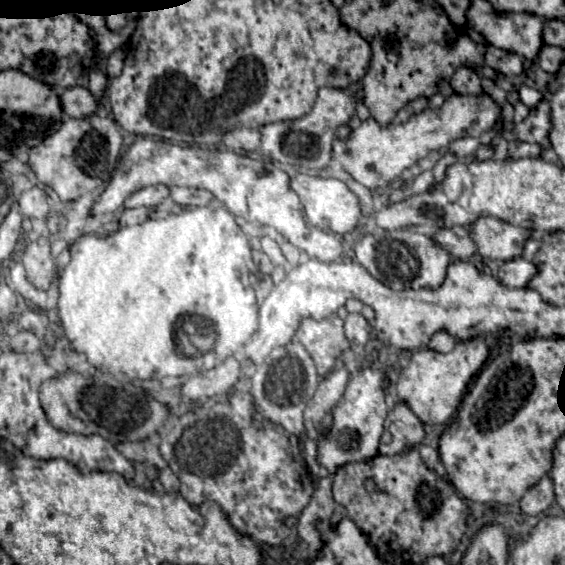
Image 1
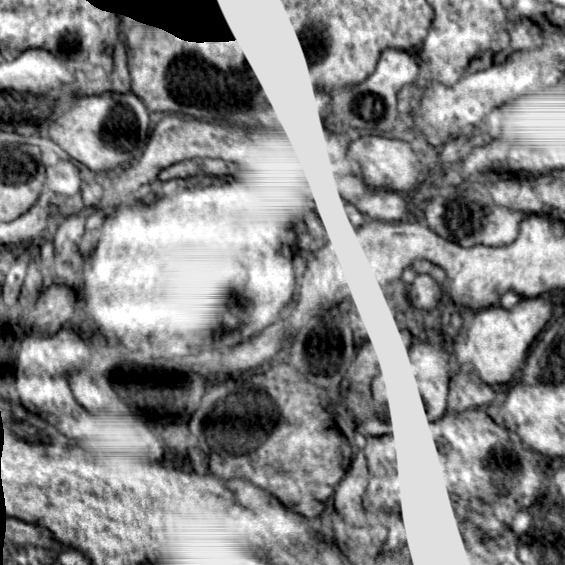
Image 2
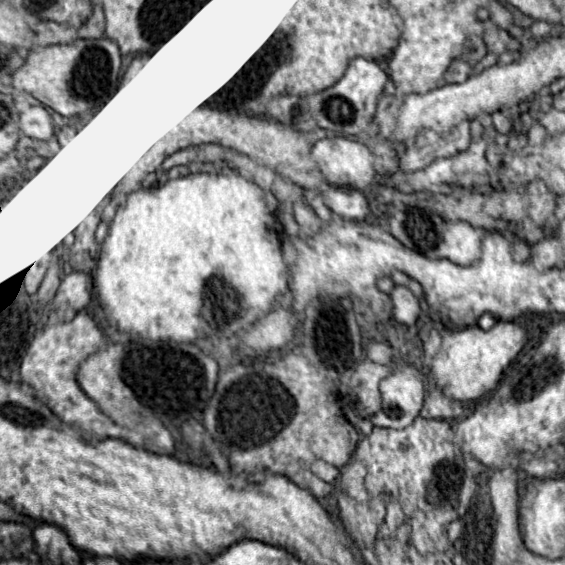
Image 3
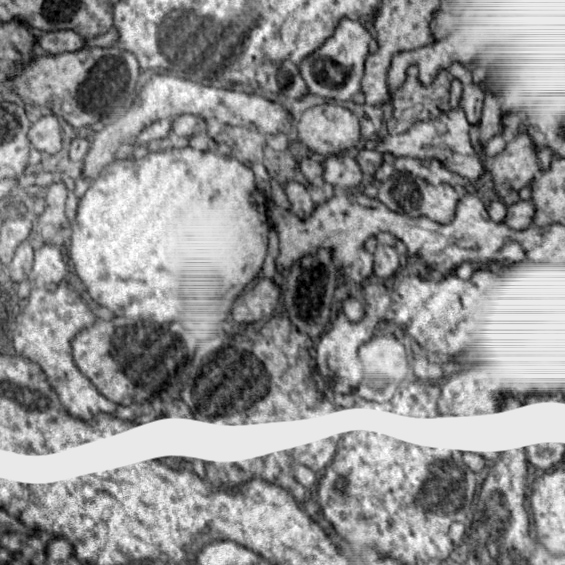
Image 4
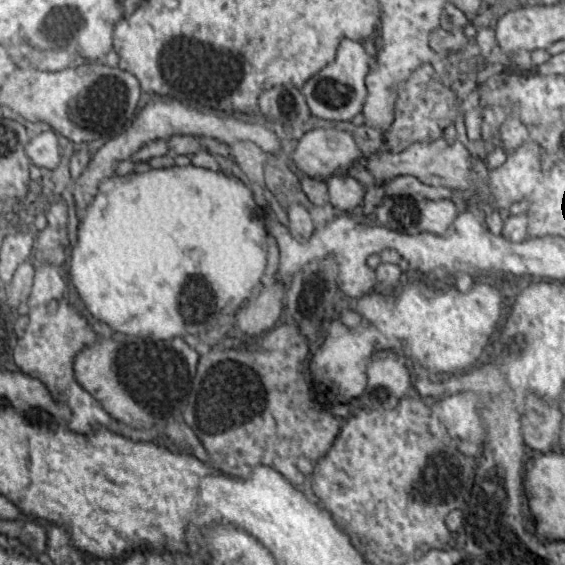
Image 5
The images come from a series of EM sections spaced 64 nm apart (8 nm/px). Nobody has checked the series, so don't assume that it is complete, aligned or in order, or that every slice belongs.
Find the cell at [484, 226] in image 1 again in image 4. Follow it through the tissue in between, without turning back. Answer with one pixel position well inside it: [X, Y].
[446, 139]

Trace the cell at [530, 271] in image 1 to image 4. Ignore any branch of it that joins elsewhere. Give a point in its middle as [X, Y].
[519, 217]

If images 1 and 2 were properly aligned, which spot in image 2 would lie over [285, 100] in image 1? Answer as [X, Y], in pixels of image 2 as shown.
[350, 60]

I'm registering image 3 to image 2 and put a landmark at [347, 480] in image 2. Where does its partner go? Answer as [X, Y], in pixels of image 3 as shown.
[352, 463]

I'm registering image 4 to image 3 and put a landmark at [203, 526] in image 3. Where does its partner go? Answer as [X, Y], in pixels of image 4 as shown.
[179, 522]

